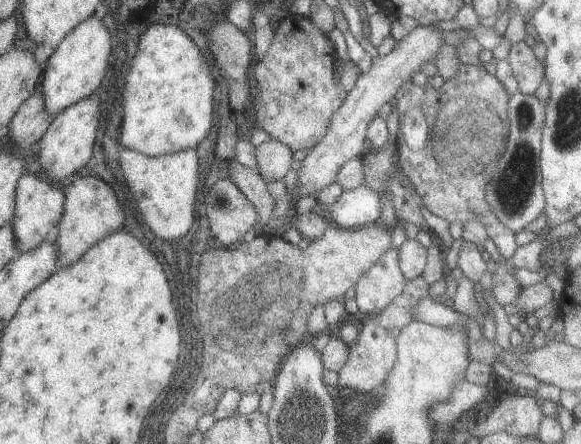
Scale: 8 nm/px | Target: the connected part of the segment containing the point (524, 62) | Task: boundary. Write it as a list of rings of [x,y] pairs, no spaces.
[[[530,41],[511,44],[506,56],[511,74],[516,80],[518,91],[530,95],[535,92],[543,79],[543,64],[534,58]]]

